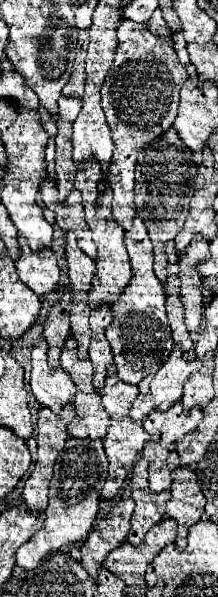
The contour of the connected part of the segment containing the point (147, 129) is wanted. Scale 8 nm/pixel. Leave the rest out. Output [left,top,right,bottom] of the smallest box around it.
[101,18,187,216]

